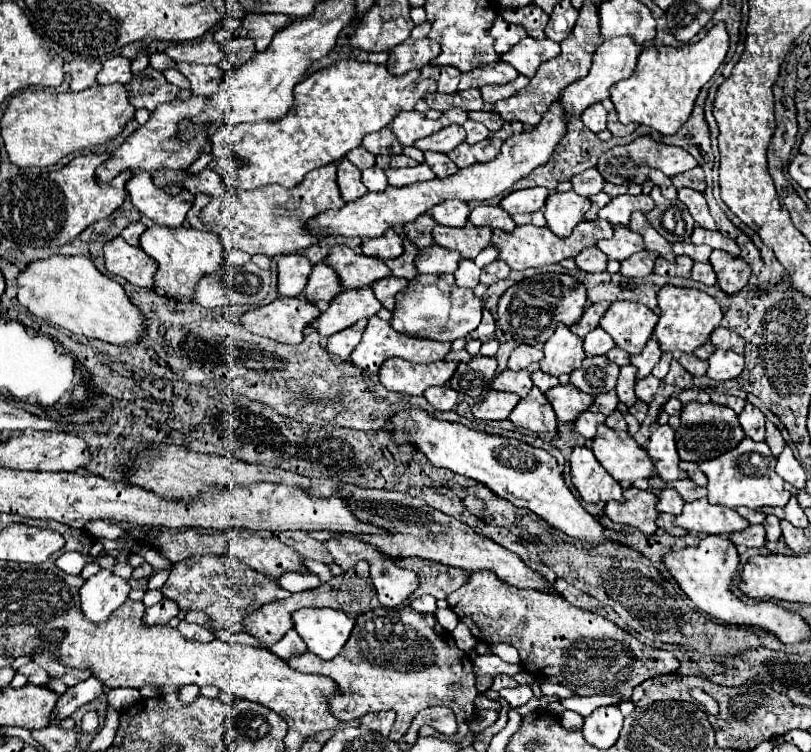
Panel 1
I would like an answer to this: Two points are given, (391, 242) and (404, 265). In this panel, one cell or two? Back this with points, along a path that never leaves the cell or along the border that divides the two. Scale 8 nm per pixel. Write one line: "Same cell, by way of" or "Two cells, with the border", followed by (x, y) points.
Two cells, with the border (385, 262), (387, 260), (395, 259), (396, 257), (400, 257), (400, 255), (402, 255), (402, 253), (404, 252), (403, 238)

